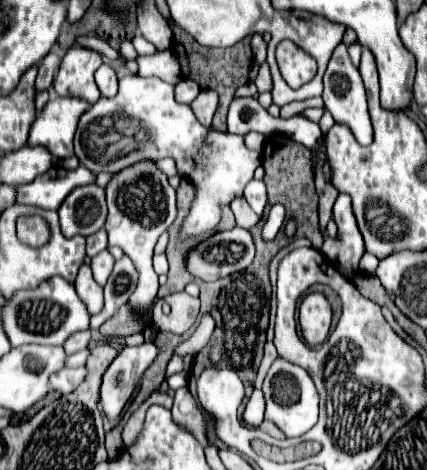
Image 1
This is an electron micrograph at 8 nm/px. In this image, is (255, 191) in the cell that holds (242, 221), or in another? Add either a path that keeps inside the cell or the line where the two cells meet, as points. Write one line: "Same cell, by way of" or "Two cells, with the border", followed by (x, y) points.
Two cells, with the border (243, 197), (246, 199), (246, 202), (248, 202), (248, 204), (250, 205), (250, 208), (252, 208), (252, 210), (256, 214), (261, 215)

